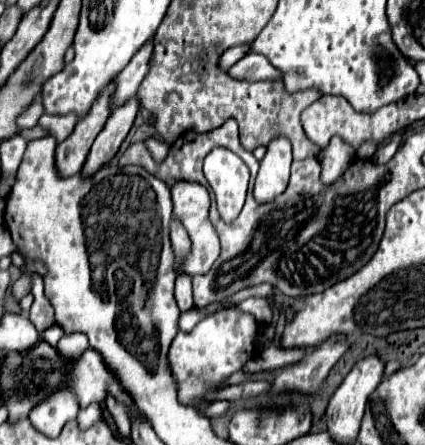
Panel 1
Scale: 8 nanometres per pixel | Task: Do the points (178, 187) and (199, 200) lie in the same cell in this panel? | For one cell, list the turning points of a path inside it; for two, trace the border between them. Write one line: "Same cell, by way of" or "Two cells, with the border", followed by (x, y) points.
Same cell, by way of (199, 199)

